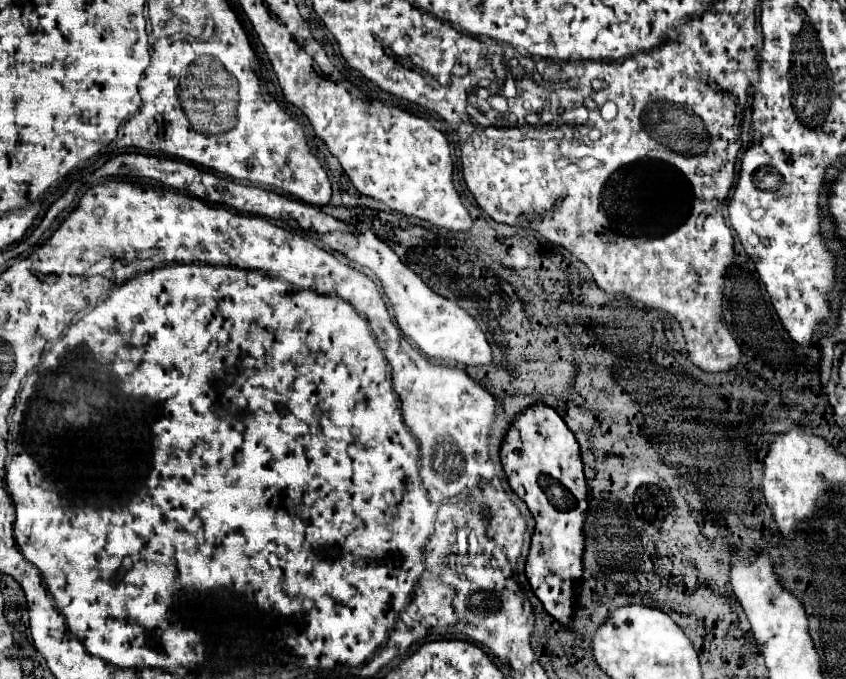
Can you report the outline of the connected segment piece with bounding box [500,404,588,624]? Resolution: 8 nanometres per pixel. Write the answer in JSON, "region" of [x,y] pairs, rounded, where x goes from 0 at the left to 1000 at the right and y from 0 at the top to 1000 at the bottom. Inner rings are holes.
{"region":[[[645,595],[624,598],[615,607],[603,630],[598,633],[591,654],[591,677],[600,704],[603,719],[610,725],[615,736],[622,739],[634,775],[629,786],[626,813],[622,822],[622,851],[629,863],[634,881],[643,890],[645,901],[655,907],[660,916],[671,919],[676,913],[678,895],[678,872],[681,860],[688,851],[688,810],[690,810],[690,769],[695,757],[693,736],[693,707],[688,695],[686,660],[678,639],[671,633],[669,622],[660,613],[660,607]],[[638,701],[652,701],[660,707],[681,736],[681,745],[674,751],[660,751],[648,728],[636,713]]]}

